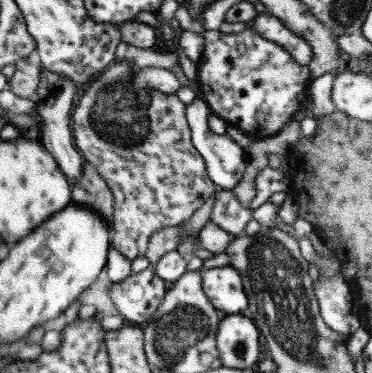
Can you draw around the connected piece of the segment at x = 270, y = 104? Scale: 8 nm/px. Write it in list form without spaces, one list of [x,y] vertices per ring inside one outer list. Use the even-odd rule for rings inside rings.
[[[253,29],[239,33],[204,30],[203,53],[196,64],[200,98],[224,122],[245,131],[252,141],[275,135],[304,108],[310,85],[308,66],[299,65],[280,45],[259,37]]]

